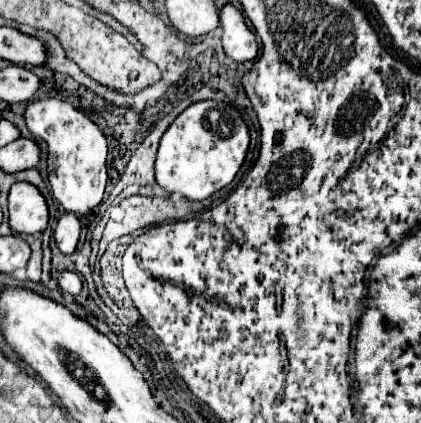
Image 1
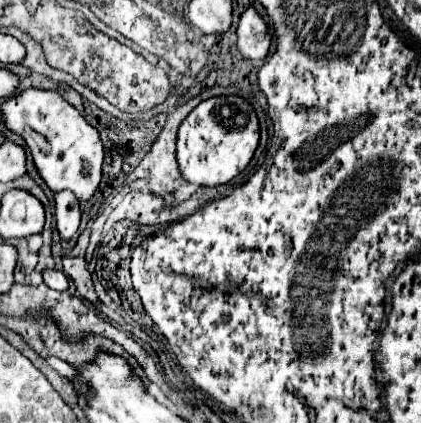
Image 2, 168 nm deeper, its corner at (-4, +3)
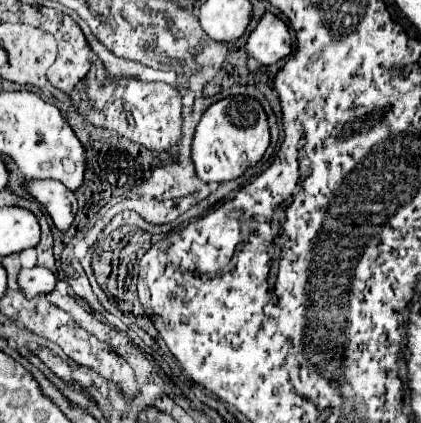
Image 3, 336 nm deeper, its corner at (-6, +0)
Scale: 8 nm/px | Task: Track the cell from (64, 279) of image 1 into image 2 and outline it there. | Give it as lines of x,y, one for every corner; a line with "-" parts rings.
43,271
43,281
55,291
65,291
69,287
69,277
63,271

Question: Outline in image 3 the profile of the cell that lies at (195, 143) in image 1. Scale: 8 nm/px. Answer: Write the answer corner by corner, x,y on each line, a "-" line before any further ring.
229,96
203,114
193,138
193,162
203,182
227,182
255,166
269,148
269,124
263,106
251,96

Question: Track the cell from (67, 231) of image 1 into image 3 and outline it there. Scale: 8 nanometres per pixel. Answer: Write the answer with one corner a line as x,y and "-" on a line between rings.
25,180
23,182
25,192
29,192
31,198
35,198
39,204
45,206
51,220
59,230
67,230
75,218
77,212
77,198
67,186
55,180

